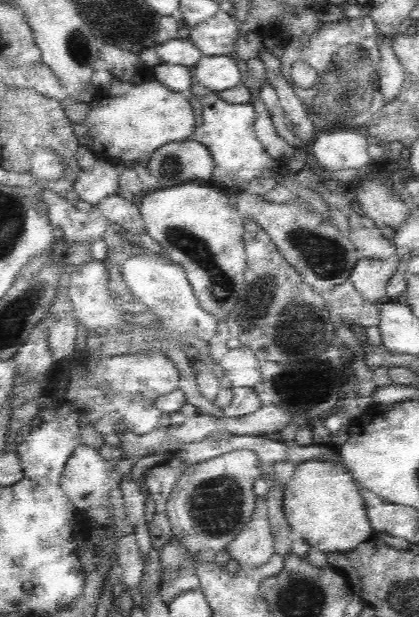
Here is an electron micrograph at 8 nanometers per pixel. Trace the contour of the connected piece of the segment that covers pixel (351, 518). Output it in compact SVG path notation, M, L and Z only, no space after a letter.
M309 460L296 465L292 477L284 484L283 512L290 527L294 530L294 536L305 540L309 546L321 550L326 554L333 552L349 552L357 548L361 543L375 536L375 530L368 519L367 509L363 497L359 492L353 476L347 471L343 462L336 460Z

